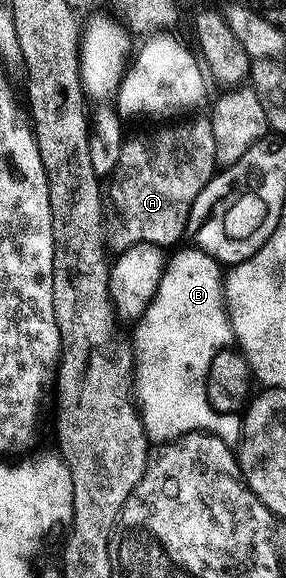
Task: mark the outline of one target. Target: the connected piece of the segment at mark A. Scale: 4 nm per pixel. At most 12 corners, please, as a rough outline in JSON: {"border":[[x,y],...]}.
{"border":[[206,115],[119,145],[112,249],[178,245],[217,172]]}

